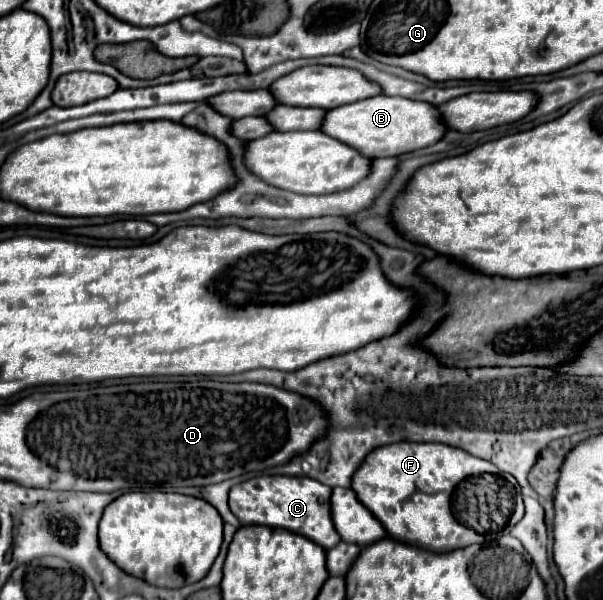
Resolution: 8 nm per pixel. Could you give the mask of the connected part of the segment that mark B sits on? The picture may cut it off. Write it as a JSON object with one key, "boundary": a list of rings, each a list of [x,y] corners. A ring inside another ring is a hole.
{"boundary":[[[380,94],[376,98],[366,98],[330,110],[320,130],[332,138],[338,138],[340,142],[344,140],[344,144],[360,150],[368,158],[382,158],[382,156],[400,156],[406,152],[432,146],[444,138],[448,126],[440,122],[440,112],[436,104]]]}

